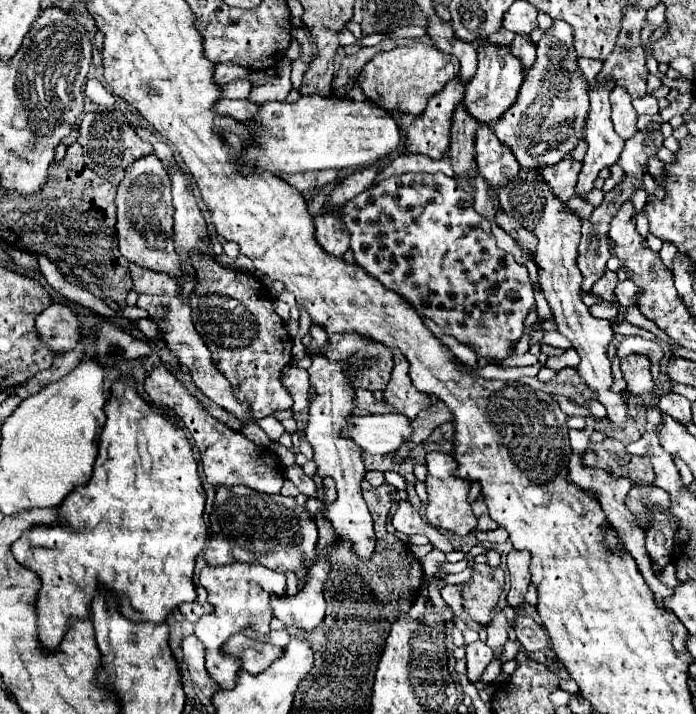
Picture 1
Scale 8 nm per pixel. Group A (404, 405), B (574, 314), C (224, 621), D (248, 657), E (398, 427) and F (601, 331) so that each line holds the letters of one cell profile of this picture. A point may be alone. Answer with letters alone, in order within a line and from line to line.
A
B F
C
D
E

